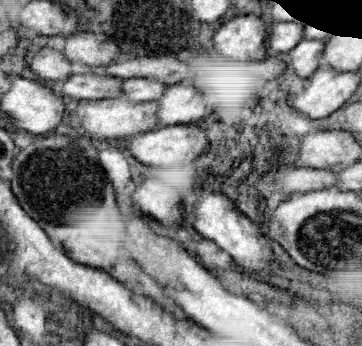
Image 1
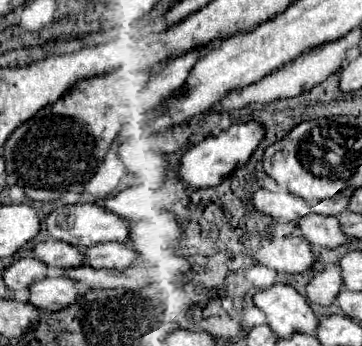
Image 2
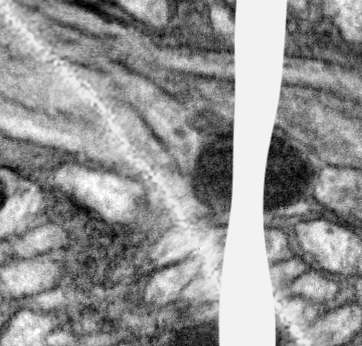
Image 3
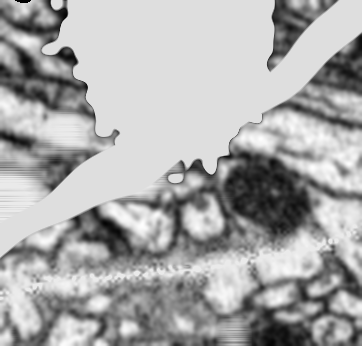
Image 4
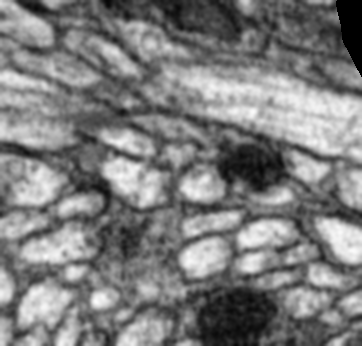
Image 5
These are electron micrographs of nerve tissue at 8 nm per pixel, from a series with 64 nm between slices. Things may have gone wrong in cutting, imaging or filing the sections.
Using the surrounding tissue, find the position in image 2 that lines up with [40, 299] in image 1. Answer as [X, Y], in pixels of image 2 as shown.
[45, 39]

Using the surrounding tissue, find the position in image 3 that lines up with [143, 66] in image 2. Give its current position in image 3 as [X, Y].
[142, 75]

